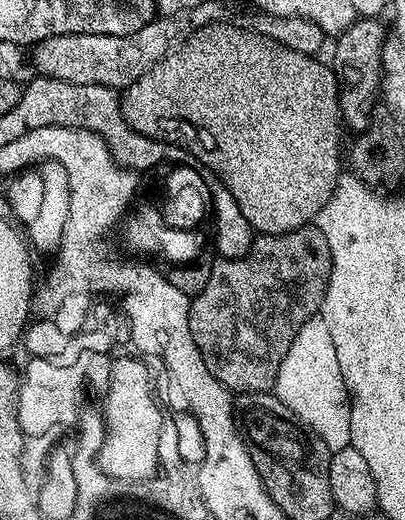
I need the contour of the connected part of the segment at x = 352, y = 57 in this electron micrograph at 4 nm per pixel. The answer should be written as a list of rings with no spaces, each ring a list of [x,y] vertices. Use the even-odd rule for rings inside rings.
[[[361,17],[354,21],[347,31],[336,38],[337,46],[333,49],[331,64],[339,78],[341,90],[341,120],[346,126],[353,128],[354,134],[361,133],[368,127],[381,92],[381,60],[383,59],[383,43],[387,30],[380,25],[377,17]]]

